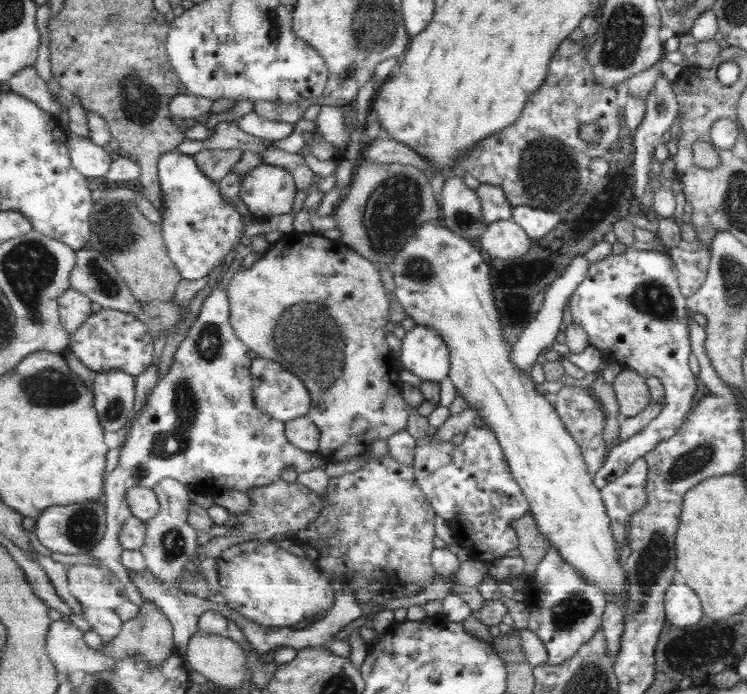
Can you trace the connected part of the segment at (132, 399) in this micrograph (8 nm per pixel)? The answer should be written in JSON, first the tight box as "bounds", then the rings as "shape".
{"bounds":[92,370,136,432],"shape":[[[122,370],[96,373],[92,392],[104,432],[118,432],[129,423],[136,404],[136,376]]]}

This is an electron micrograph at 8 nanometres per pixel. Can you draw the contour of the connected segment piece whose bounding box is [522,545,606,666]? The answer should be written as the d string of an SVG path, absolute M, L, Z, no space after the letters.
M551 545L537 563L523 594L522 602L529 611L526 628L543 643L548 654L546 662L551 666L567 660L599 629L606 603L601 589L586 581Z

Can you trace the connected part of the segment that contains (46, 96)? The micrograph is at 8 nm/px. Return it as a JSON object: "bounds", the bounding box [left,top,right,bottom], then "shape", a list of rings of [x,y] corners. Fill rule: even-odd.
{"bounds":[8,66,66,118],"shape":[[[34,66],[23,69],[21,73],[8,81],[8,84],[11,91],[28,97],[35,104],[39,104],[45,112],[59,118],[66,116],[66,110],[52,97],[48,89],[48,82],[37,75],[37,70],[35,70]]]}

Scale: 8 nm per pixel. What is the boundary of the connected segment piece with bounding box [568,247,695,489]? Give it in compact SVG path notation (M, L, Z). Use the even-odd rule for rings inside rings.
M630 247L620 254L606 255L603 260L591 263L587 274L568 300L571 318L585 332L587 344L601 352L602 360L617 363L623 369L635 371L644 379L655 377L661 383L665 404L661 412L649 421L637 434L623 442L608 447L601 468L592 476L592 484L600 489L621 476L625 469L636 459L662 440L667 440L681 426L691 409L691 398L695 394L695 377L689 371L687 356L690 353L689 329L687 329L686 298L681 295L673 264L666 252L635 250Z

